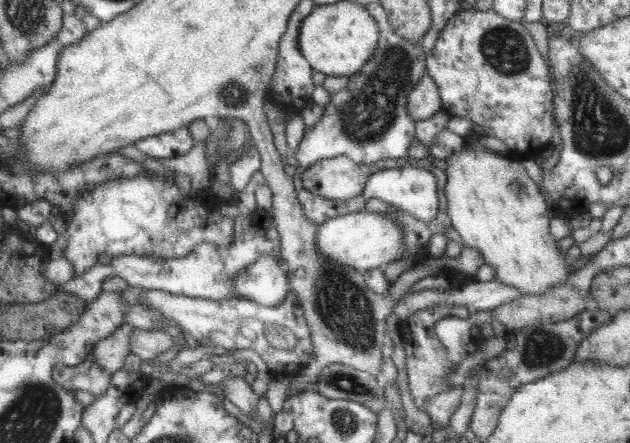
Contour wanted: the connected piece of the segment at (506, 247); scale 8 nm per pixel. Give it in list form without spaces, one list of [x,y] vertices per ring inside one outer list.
[[[474,138],[464,139],[464,144],[462,145],[461,151],[459,153],[451,153],[449,159],[445,159],[445,178],[447,183],[445,183],[445,189],[440,192],[440,194],[445,194],[445,200],[447,201],[446,211],[449,220],[451,220],[451,226],[453,230],[459,234],[459,237],[462,239],[462,243],[465,243],[467,247],[473,247],[474,250],[477,250],[484,259],[484,263],[491,266],[495,275],[493,279],[504,283],[505,287],[515,287],[517,291],[521,291],[525,295],[545,295],[551,287],[555,285],[561,285],[561,282],[566,280],[566,277],[572,272],[569,268],[569,262],[563,260],[563,255],[561,251],[556,246],[556,241],[549,235],[549,220],[551,215],[547,208],[545,208],[545,201],[542,193],[540,193],[539,185],[535,184],[528,175],[525,174],[523,167],[517,161],[511,161],[507,158],[506,155],[497,154],[496,152],[489,151],[486,147],[483,147],[481,144],[475,144]]]

